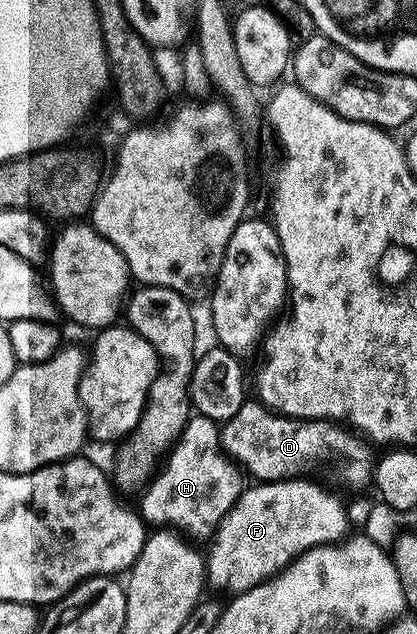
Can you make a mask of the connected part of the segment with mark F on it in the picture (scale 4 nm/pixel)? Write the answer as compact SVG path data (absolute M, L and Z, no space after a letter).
M301 477L288 478L284 482L258 482L257 484L247 485L243 489L241 496L236 500L236 504L227 514L222 517L222 523L218 526L218 531L214 533L210 554L205 555L206 559L206 580L211 587L215 586L218 590L230 590L231 595L243 594L248 592L252 587L258 586L262 582L266 582L268 579L273 578L279 570L285 570L294 559L306 550L312 549L313 546L325 546L327 544L333 544L342 541L347 537L348 530L346 530L346 510L342 507L342 502L334 494L329 494L322 486L317 486L316 483L310 482L314 480L303 480Z

